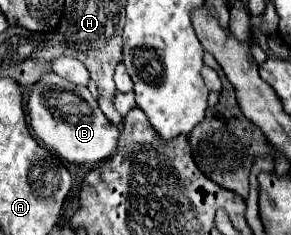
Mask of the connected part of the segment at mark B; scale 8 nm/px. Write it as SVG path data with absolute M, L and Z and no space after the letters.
M46 71L38 83L32 85L26 111L30 117L30 129L34 131L36 139L70 163L98 165L116 153L120 129L106 121L88 87L70 85L70 81L54 75L52 71Z

